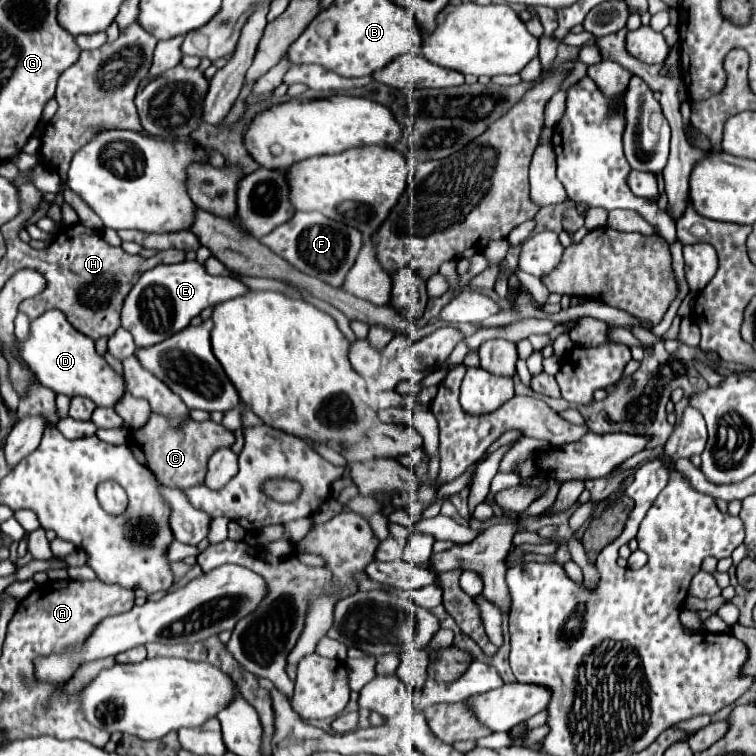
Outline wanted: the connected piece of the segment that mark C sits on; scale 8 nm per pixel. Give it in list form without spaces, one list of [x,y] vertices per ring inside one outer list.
[[[151,413],[149,421],[143,427],[129,431],[127,443],[133,457],[141,465],[149,467],[165,487],[189,489],[195,485],[205,485],[209,457],[213,455],[213,451],[217,451],[217,447],[233,445],[235,437],[231,431],[227,431],[225,427],[221,427],[211,419],[201,423],[185,419],[179,427],[173,427],[165,415]]]

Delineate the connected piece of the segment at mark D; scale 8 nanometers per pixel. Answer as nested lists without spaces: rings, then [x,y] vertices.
[[[49,309],[37,319],[31,319],[29,337],[19,343],[19,355],[39,383],[55,393],[63,393],[67,397],[83,395],[99,407],[115,407],[121,393],[125,393],[123,377],[113,373],[103,357],[97,355],[95,341],[73,329],[59,309]]]

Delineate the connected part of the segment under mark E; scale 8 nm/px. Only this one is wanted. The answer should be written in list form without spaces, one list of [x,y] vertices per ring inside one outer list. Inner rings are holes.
[[[183,261],[175,265],[157,265],[141,275],[141,281],[127,295],[121,311],[121,325],[135,337],[137,347],[151,347],[169,339],[171,335],[183,331],[193,317],[197,317],[205,307],[213,307],[225,299],[243,295],[247,287],[225,275],[207,273],[205,265],[197,261]]]

